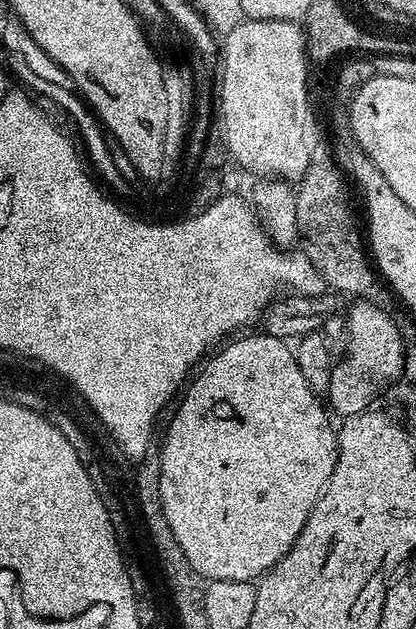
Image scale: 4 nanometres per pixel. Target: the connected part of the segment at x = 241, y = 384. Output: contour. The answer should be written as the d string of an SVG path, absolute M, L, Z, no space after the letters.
M270 335L248 337L246 340L240 340L235 347L229 347L228 351L224 350L223 354L209 358L203 365L205 367L200 372L195 372L196 380L194 375L186 390L179 396L174 417L167 423L164 432L164 444L160 454L162 509L170 525L170 533L174 533L178 545L182 545L182 553L186 553L186 561L190 561L190 565L198 569L198 573L205 581L256 581L291 549L294 541L298 541L314 505L324 494L324 489L336 468L337 428L334 423L332 427L331 421L328 420L330 415L321 396L312 392L302 377L293 348L285 340Z

